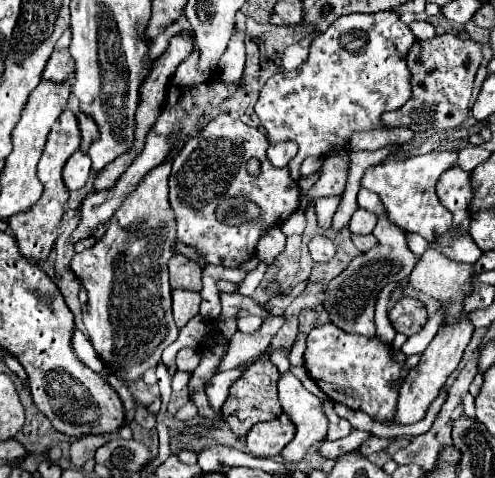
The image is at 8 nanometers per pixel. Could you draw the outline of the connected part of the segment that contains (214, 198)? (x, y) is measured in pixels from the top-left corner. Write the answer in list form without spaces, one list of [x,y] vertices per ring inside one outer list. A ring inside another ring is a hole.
[[[221,113],[209,121],[197,137],[185,143],[185,147],[173,159],[169,175],[169,205],[177,215],[177,239],[185,245],[197,247],[207,263],[241,267],[245,261],[255,257],[259,239],[273,227],[281,227],[297,211],[301,189],[291,177],[289,167],[279,169],[271,165],[267,159],[267,147],[269,141],[259,129]],[[253,155],[259,157],[263,165],[259,177],[249,175],[245,169]],[[225,197],[245,197],[259,207],[259,217],[253,219],[253,231],[247,223],[229,227],[215,217],[215,209]]]

